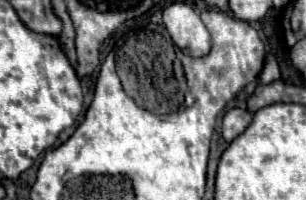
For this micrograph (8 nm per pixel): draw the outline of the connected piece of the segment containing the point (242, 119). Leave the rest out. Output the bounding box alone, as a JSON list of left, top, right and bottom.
[222,109,252,143]

